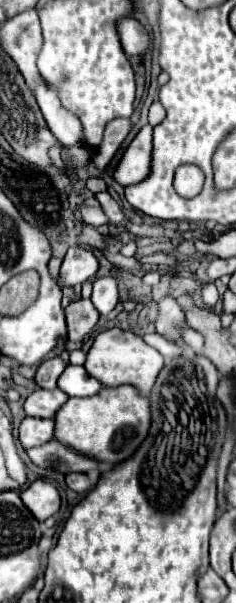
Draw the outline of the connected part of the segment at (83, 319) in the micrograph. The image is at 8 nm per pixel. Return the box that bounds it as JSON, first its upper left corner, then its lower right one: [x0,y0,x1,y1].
[65,298,99,344]

